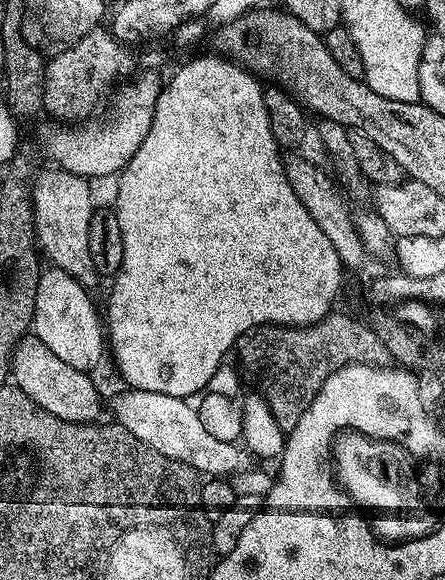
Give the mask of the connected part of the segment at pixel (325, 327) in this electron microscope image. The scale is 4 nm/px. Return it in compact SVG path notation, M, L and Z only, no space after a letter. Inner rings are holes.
M333 310L313 324L300 328L263 324L261 328L246 330L236 339L234 356L244 363L244 372L256 383L255 391L263 396L268 412L277 428L293 428L306 414L306 406L314 402L322 382L347 364L384 366L390 357L378 334L367 323L355 320L344 312Z

